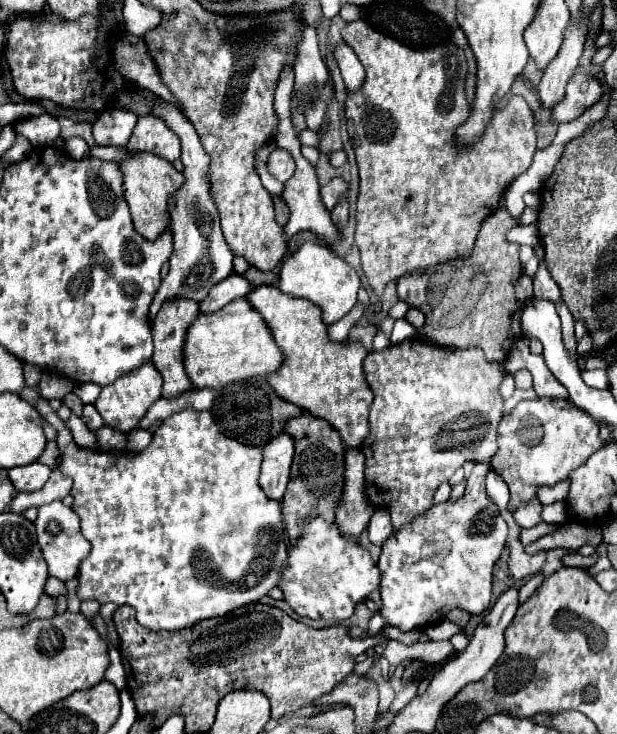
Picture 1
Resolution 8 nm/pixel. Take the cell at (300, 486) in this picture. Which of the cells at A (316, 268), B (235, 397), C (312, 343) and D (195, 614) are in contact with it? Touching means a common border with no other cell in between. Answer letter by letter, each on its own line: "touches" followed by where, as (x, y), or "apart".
A: apart
B: touches (291, 418)
C: touches (331, 425)
D: touches (283, 524)

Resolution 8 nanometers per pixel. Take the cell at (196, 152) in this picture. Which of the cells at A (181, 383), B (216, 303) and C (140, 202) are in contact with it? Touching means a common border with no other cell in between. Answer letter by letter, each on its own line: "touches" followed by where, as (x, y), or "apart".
A: touches (173, 297)
B: touches (216, 284)
C: touches (170, 195)

